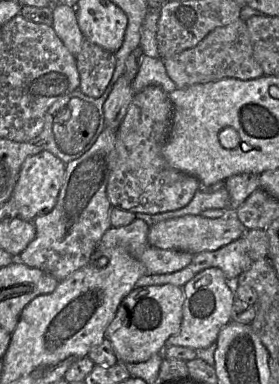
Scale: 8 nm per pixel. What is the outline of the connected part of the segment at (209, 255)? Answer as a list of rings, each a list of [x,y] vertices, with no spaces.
[[[243,236],[218,250],[195,254],[191,263],[179,271],[145,275],[136,282],[135,287],[172,284],[182,288],[195,275],[207,268],[220,269],[225,277],[234,283],[241,274],[248,270],[252,262],[247,253],[247,242]]]

